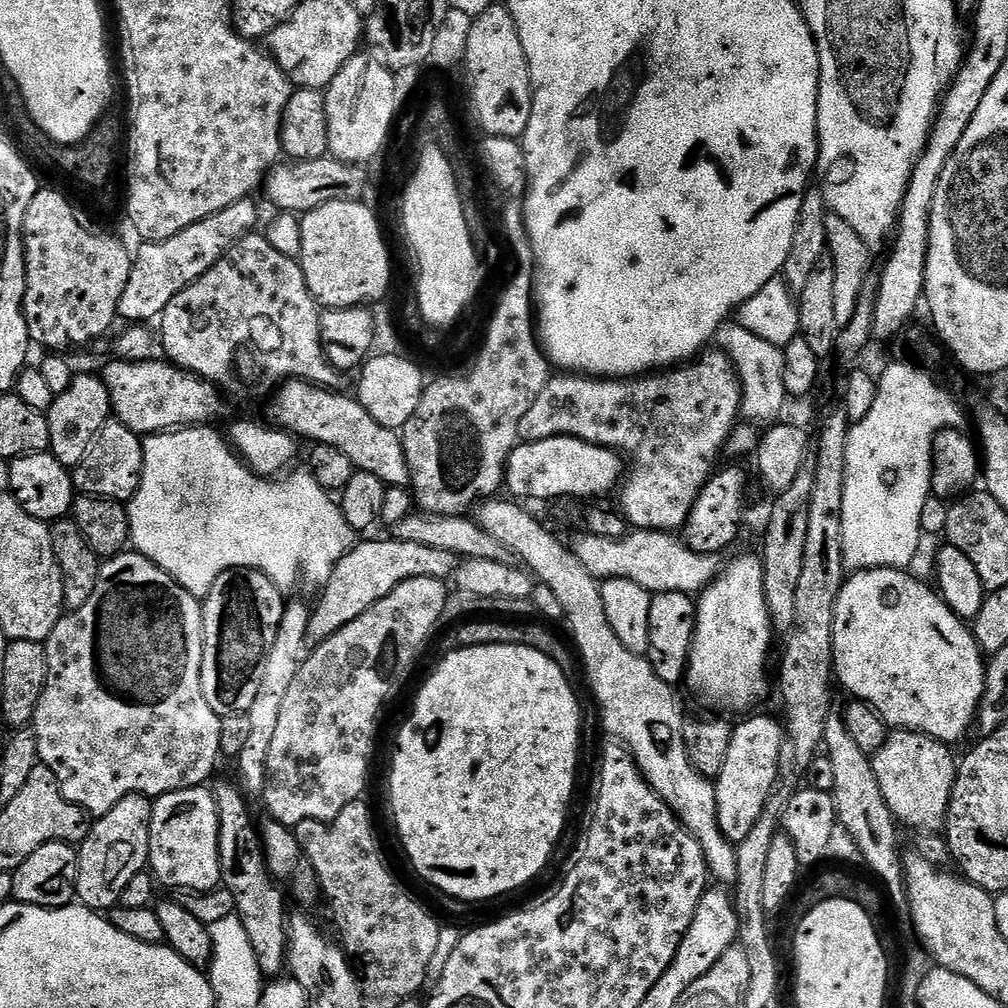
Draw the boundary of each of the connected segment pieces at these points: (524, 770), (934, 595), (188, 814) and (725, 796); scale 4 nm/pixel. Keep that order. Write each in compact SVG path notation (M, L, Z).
M495 644L458 648L443 657L445 660L432 672L432 677L420 688L416 705L408 721L396 736L396 753L392 756L392 773L388 776L388 800L396 819L400 844L412 863L412 868L428 884L456 900L492 900L504 896L523 884L528 884L548 864L568 816L568 803L576 788L576 763L580 760L580 704L569 677L544 652L526 646Z
M866 568L856 570L845 579L842 590L838 594L838 602L834 606L834 654L832 666L835 679L849 692L849 697L861 700L872 707L884 719L885 724L896 730L909 732L923 732L925 736L933 736L935 740L942 740L945 744L955 745L955 740L960 740L967 734L968 728L973 727L976 712L980 709L980 699L984 693L984 674L986 671L986 656L981 651L979 642L975 638L971 627L953 612L952 608L940 595L935 587L923 584L912 576L907 576L907 571L898 568Z
M211 787L183 788L155 797L150 818L148 868L161 885L186 892L221 887L218 806Z
M751 716L733 727L725 764L714 780L718 794L718 824L722 826L722 834L735 845L750 834L750 826L754 826L762 814L772 788L780 779L780 755L786 739L786 729L777 717L775 720L772 716Z

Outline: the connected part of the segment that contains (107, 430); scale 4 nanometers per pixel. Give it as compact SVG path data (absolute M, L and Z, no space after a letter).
M109 418L94 434L94 442L78 466L71 469L72 486L79 495L97 496L107 500L127 502L132 499L142 482L143 439L121 420Z

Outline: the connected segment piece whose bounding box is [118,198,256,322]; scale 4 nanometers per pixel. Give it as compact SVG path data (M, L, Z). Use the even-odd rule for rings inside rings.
M249 198L234 202L218 214L210 214L210 218L202 218L202 222L194 222L194 226L186 226L186 230L178 230L178 234L174 234L174 238L141 243L139 245L141 248L135 249L132 258L130 282L126 282L126 290L122 290L122 298L118 302L119 319L128 320L124 322L148 322L144 320L153 319L152 321L155 321L163 316L166 306L170 306L170 302L175 296L182 294L182 290L186 290L186 286L190 286L198 278L202 278L202 274L206 274L206 270L213 268L241 237L249 235L255 229L252 228L256 224L254 201L255 199Z

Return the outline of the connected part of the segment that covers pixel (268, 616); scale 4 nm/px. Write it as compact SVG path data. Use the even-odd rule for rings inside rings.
M231 568L221 574L203 597L202 694L219 716L248 712L254 706L262 670L282 622L285 593L257 568Z

